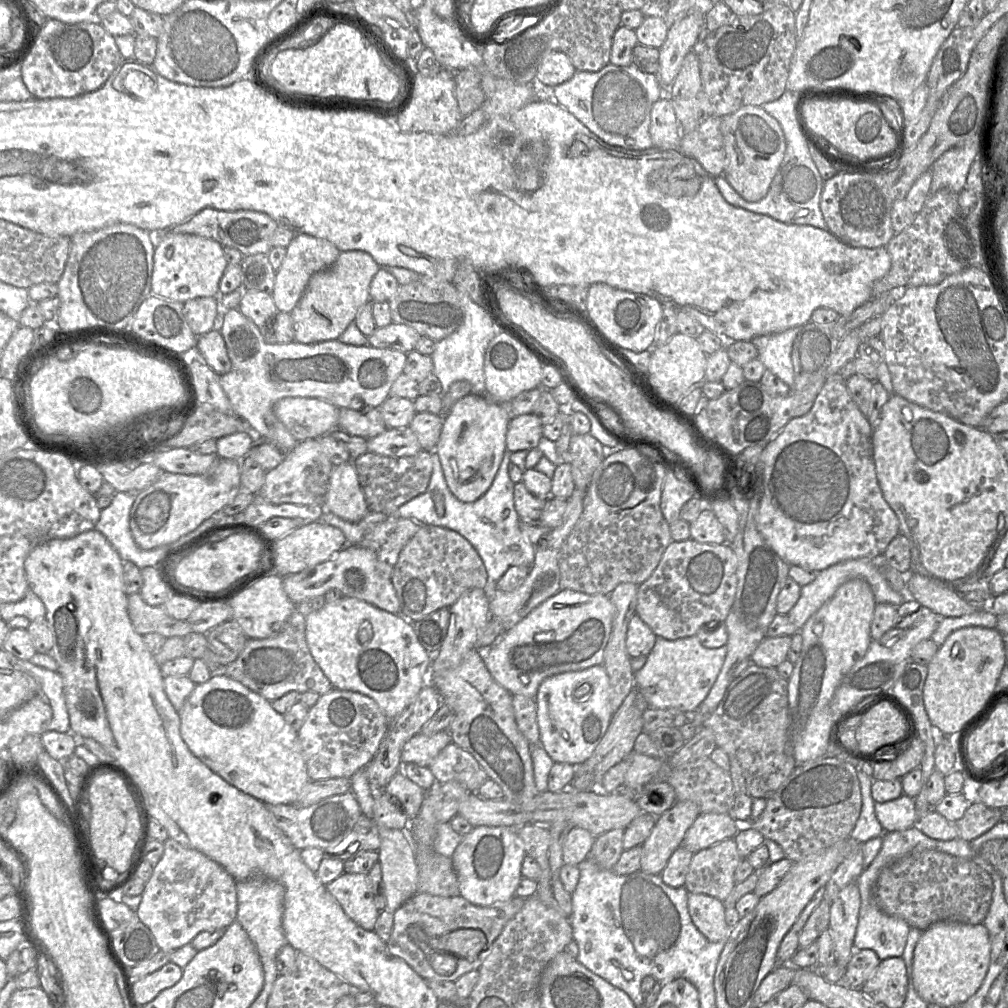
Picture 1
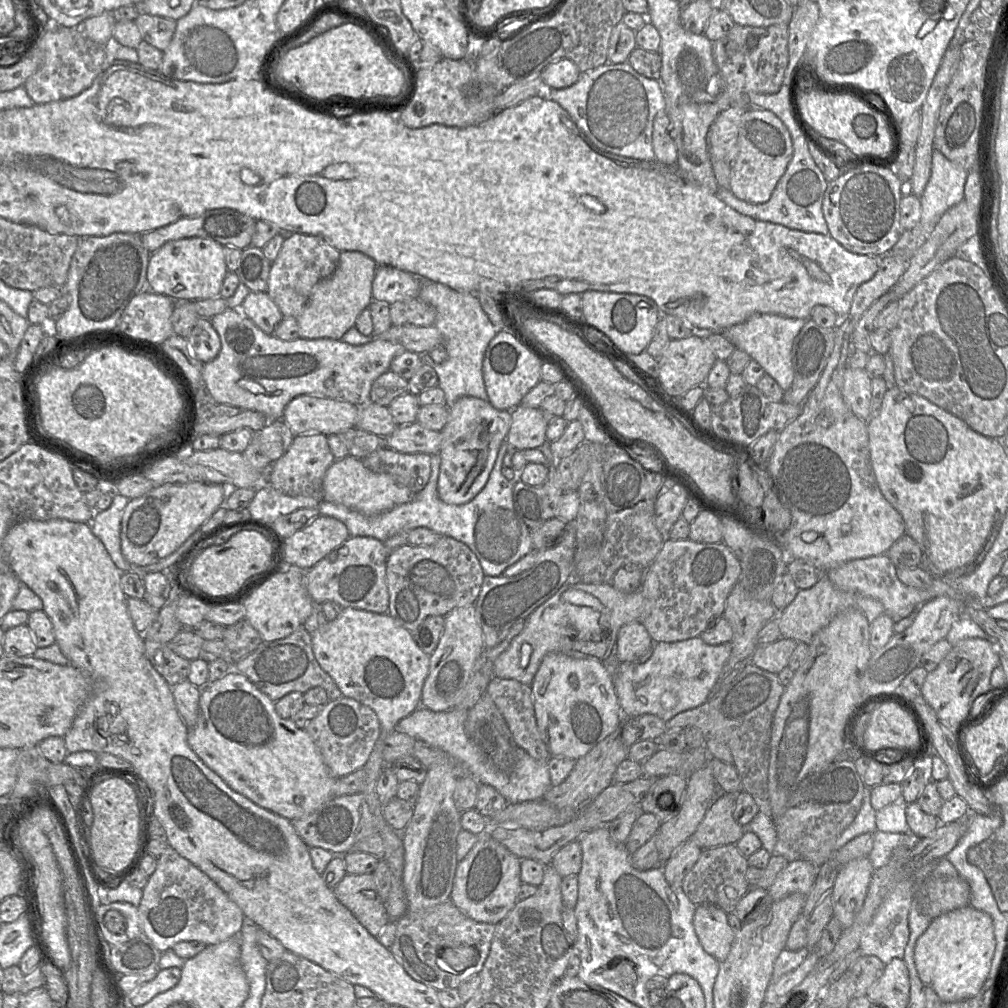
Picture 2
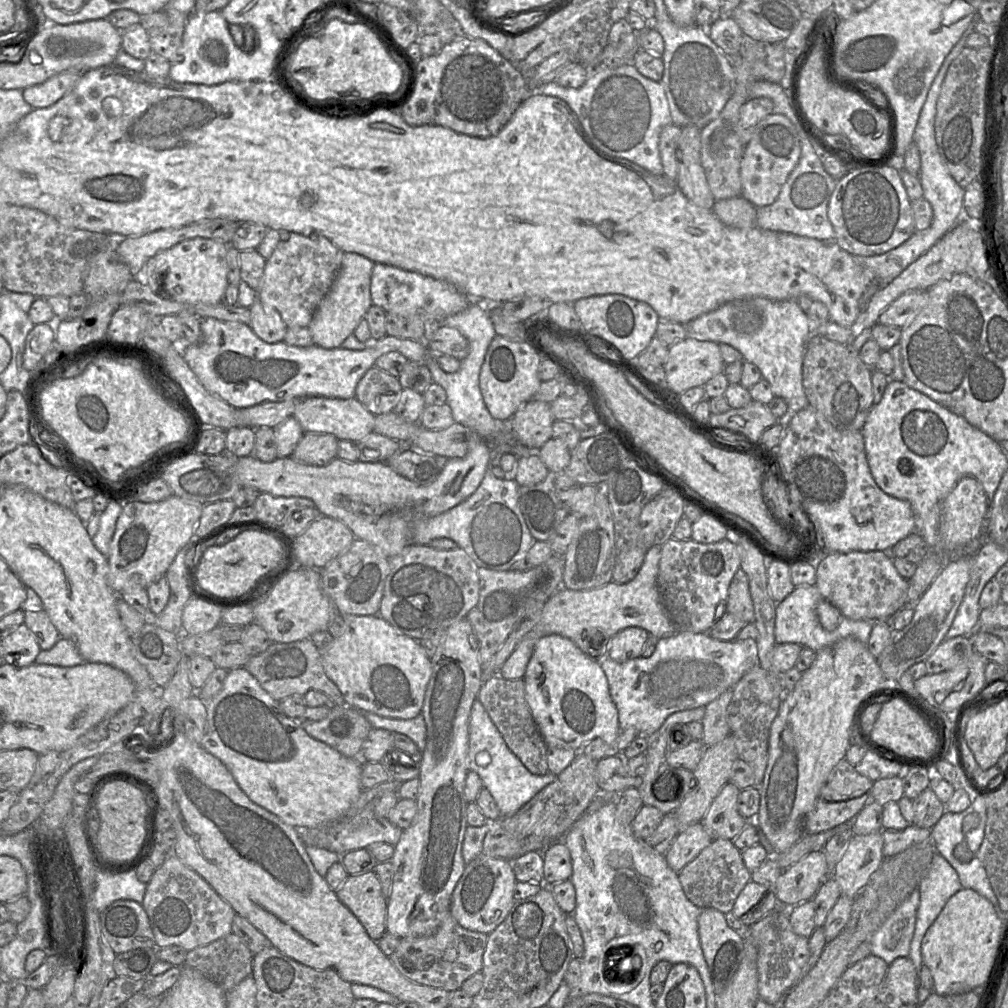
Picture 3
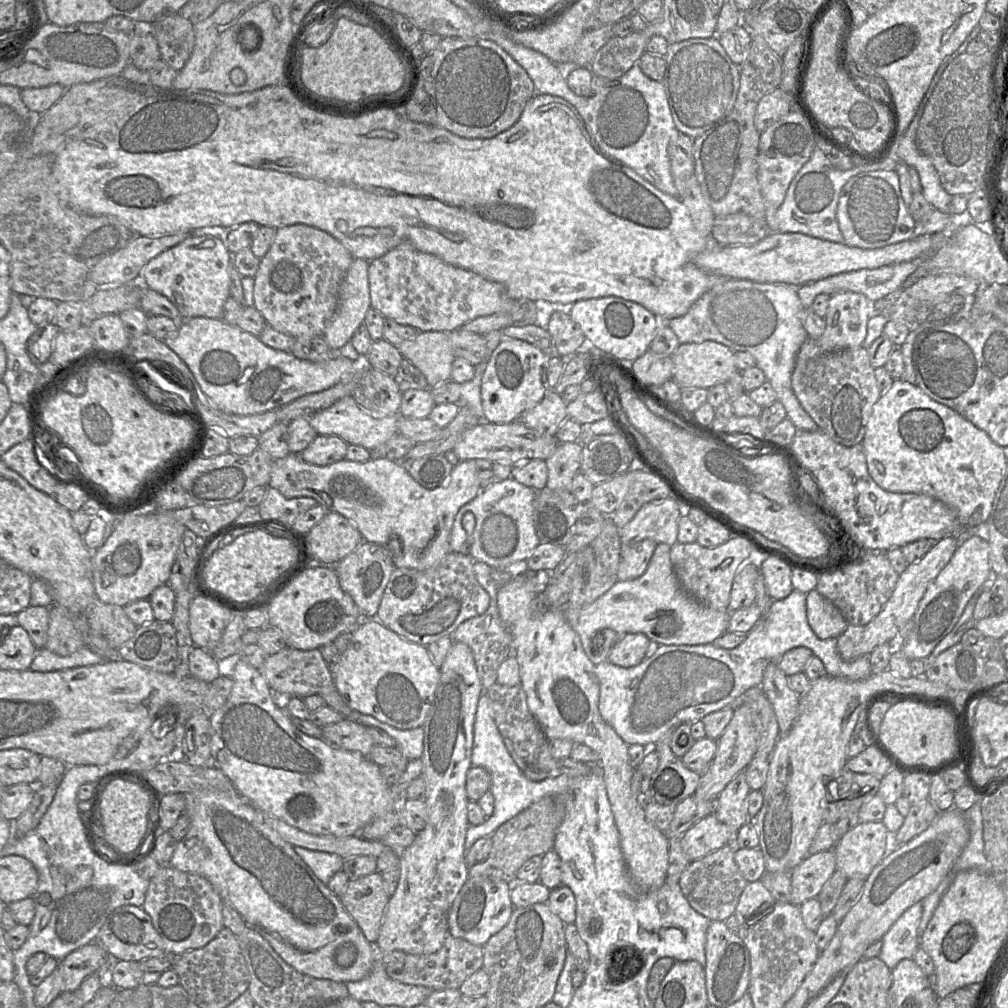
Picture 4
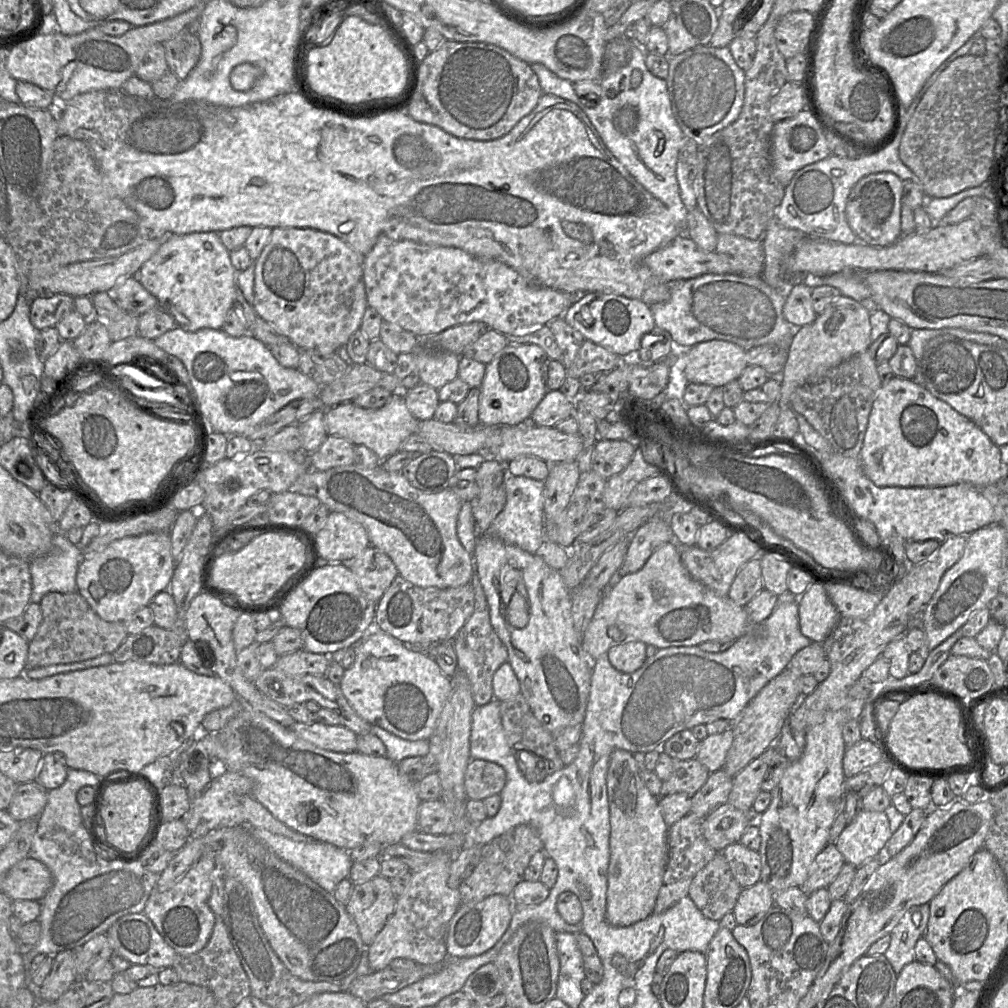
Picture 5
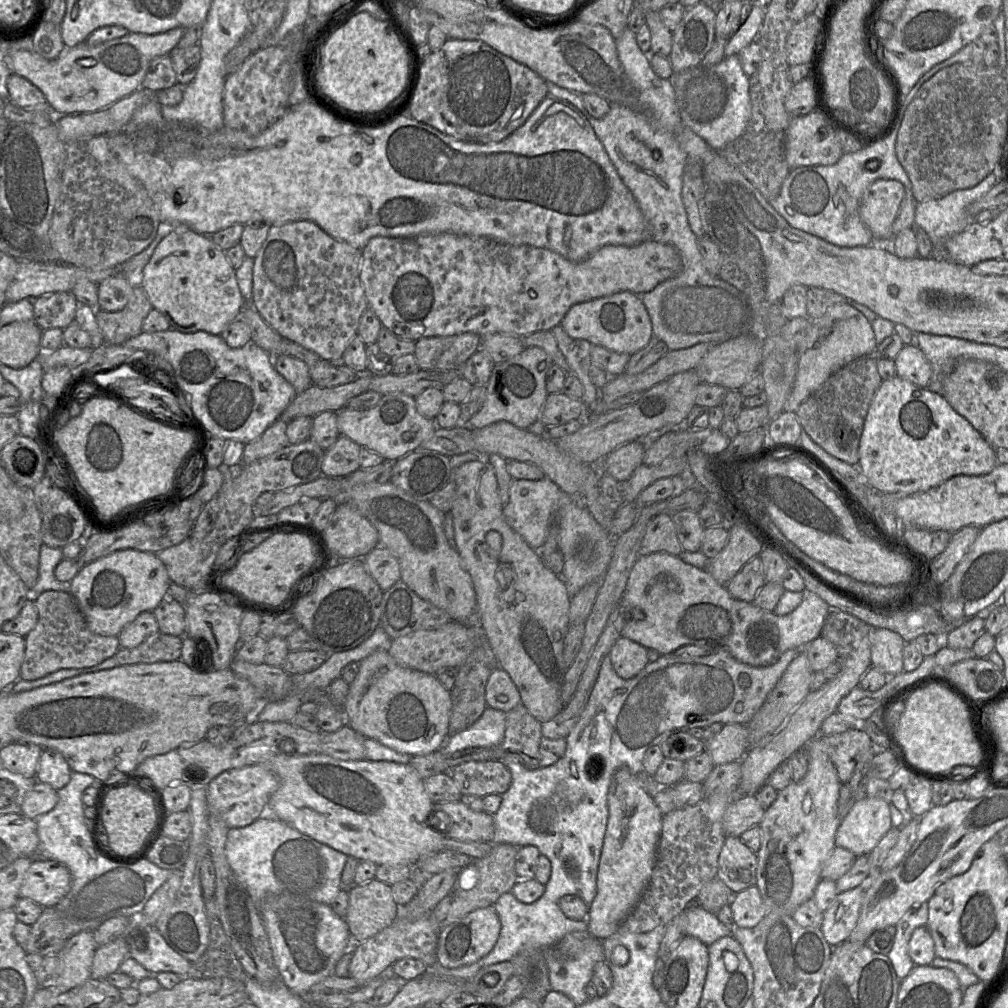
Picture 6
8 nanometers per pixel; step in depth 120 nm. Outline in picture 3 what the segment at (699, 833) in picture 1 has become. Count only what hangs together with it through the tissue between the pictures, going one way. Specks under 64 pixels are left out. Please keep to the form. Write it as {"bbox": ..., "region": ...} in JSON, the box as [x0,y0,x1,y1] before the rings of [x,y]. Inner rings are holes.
{"bbox":[702,783,748,840],"region":[[[727,783],[713,801],[702,824],[713,839],[734,840],[748,822],[737,808],[740,790],[731,783]]]}

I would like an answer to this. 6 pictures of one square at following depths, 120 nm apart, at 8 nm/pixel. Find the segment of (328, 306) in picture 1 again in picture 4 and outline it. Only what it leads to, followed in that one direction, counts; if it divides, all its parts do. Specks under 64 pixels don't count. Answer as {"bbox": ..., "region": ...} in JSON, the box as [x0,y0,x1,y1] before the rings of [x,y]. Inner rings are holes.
{"bbox":[323,258,371,350],"region":[[[353,258],[340,286],[335,315],[323,334],[333,350],[339,350],[351,341],[371,307],[368,268],[369,261]]]}

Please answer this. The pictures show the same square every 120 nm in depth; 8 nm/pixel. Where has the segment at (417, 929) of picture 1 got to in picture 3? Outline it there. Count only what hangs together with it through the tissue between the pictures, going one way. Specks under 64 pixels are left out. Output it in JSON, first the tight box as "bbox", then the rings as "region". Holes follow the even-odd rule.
{"bbox":[389,912,487,992],"region":[[[448,912],[434,935],[401,938],[398,947],[389,956],[389,959],[407,979],[418,984],[451,992],[460,989],[465,980],[482,970],[487,939],[487,934],[467,930],[460,926]]]}

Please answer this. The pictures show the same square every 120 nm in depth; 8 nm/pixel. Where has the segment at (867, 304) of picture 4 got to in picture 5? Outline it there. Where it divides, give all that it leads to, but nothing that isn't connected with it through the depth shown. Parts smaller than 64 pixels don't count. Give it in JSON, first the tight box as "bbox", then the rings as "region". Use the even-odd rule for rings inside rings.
{"bbox":[777,295,872,409],"region":[[[841,295],[828,304],[813,323],[795,329],[788,350],[788,359],[778,376],[781,390],[777,404],[781,409],[790,407],[791,395],[797,388],[820,381],[831,368],[868,350],[872,344],[870,314],[860,302]]]}

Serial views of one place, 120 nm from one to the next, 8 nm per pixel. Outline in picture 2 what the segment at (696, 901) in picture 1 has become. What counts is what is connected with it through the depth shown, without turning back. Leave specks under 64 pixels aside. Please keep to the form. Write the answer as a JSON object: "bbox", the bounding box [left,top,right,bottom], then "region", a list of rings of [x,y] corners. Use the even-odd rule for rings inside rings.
{"bbox":[693,904,735,962],"region":[[[713,904],[696,906],[693,925],[704,951],[723,962],[731,949],[735,932],[728,924],[727,913]]]}

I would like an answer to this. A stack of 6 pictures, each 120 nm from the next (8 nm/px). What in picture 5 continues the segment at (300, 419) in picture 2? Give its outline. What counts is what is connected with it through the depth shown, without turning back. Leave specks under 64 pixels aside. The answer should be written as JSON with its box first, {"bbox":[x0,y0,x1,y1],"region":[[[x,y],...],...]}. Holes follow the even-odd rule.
{"bbox":[324,393,419,461],"region":[[[393,393],[390,400],[379,409],[364,409],[353,402],[326,409],[324,425],[327,435],[347,439],[354,445],[364,445],[381,461],[397,453],[401,443],[411,434],[417,433],[419,420],[408,410],[403,393]]]}

